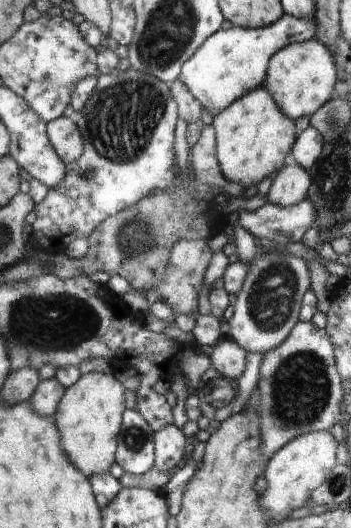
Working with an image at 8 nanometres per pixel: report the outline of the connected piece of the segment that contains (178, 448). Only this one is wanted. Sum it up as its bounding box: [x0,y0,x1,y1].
[156,426,188,472]

